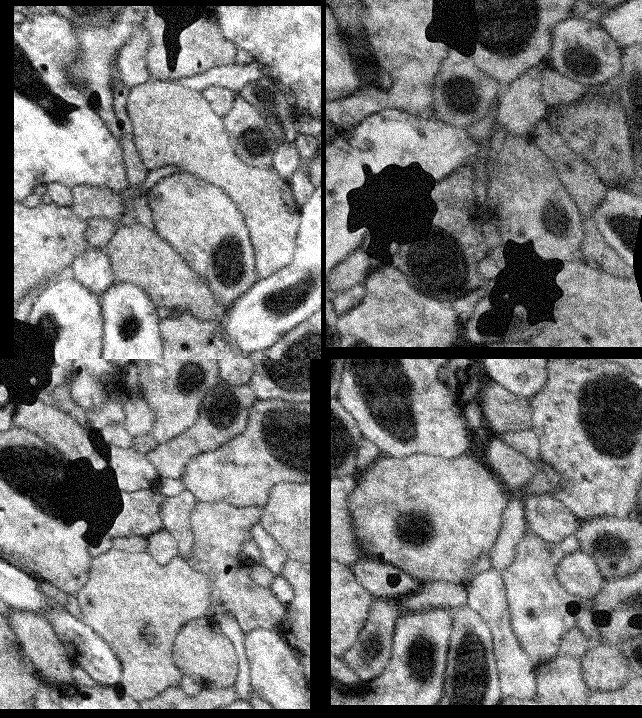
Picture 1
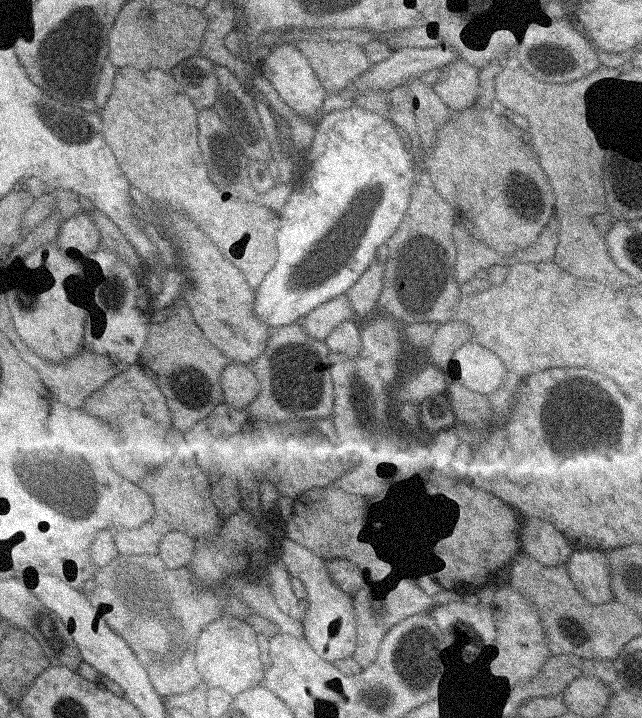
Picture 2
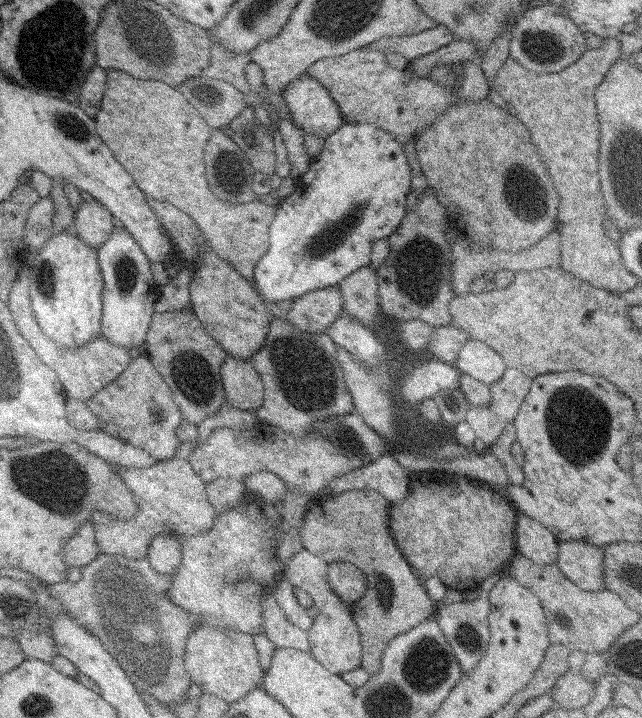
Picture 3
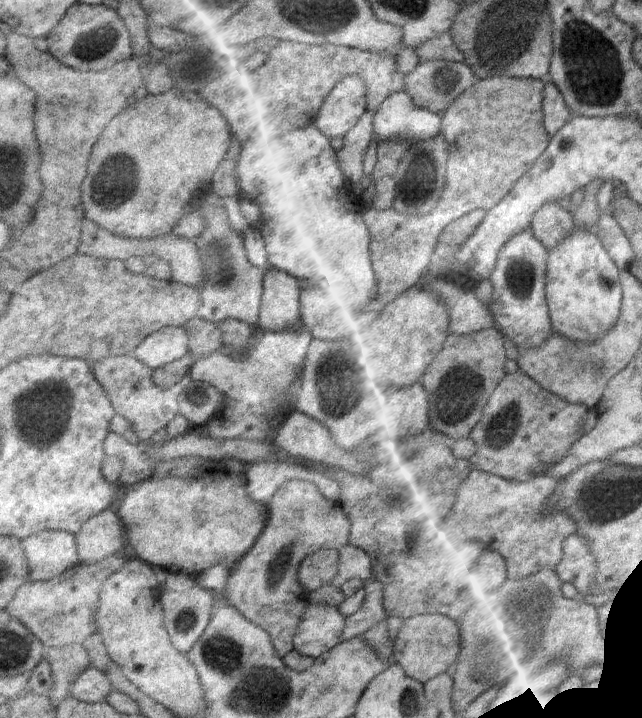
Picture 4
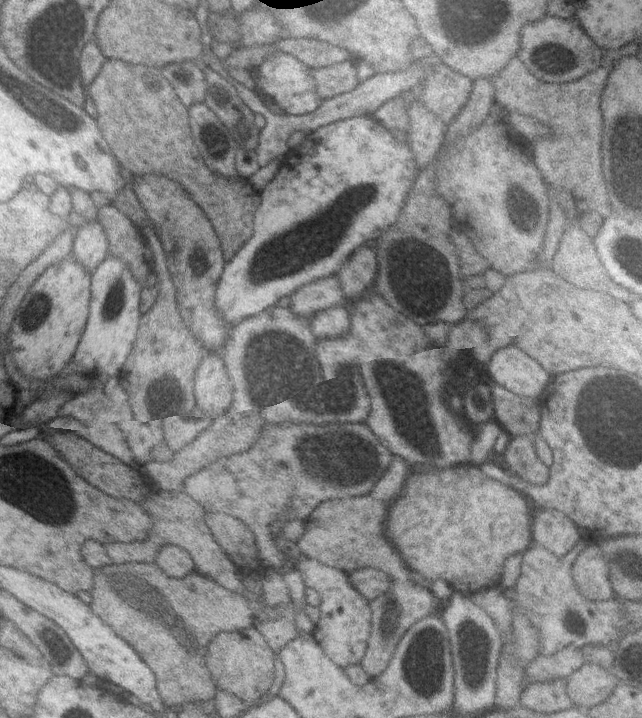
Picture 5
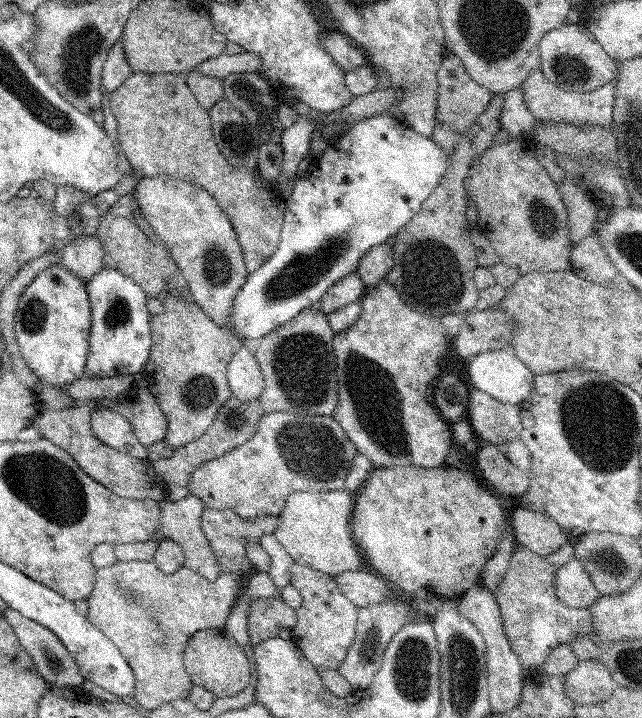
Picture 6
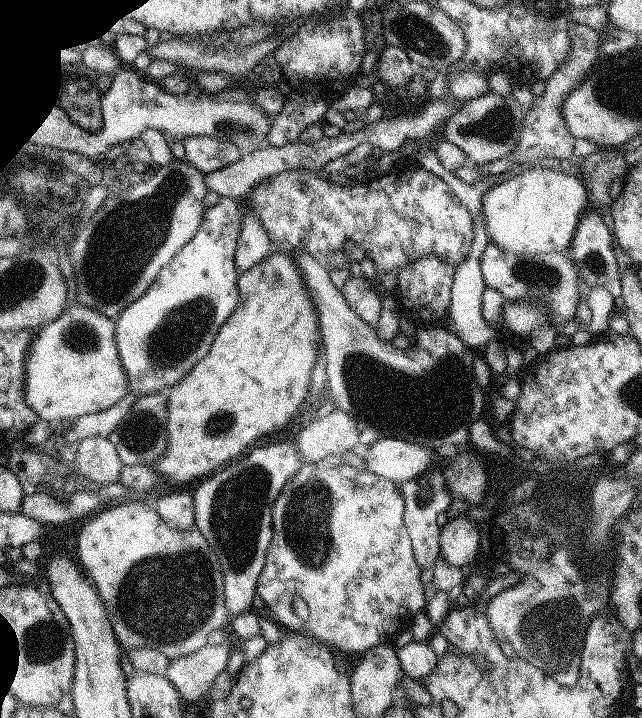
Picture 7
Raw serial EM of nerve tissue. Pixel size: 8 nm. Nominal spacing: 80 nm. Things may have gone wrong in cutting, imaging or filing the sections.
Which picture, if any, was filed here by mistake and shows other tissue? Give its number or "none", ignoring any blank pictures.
7

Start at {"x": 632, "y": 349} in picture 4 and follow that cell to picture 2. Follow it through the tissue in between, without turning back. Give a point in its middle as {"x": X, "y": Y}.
{"x": 72, "y": 381}

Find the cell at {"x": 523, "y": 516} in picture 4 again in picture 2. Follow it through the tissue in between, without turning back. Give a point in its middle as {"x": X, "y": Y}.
{"x": 182, "y": 498}

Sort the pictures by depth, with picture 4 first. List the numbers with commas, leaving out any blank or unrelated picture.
4, 3, 2, 5, 6, 1

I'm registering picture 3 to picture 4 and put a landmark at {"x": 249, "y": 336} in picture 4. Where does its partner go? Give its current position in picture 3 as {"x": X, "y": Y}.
{"x": 394, "y": 340}

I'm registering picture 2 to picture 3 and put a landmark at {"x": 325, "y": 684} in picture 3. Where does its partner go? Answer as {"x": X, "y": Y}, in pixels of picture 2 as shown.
{"x": 318, "y": 670}

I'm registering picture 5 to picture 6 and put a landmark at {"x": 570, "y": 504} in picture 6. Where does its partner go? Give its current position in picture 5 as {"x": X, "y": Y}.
{"x": 587, "y": 498}

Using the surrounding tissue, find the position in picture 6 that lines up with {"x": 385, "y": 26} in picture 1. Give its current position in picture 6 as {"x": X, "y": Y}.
{"x": 381, "y": 39}

